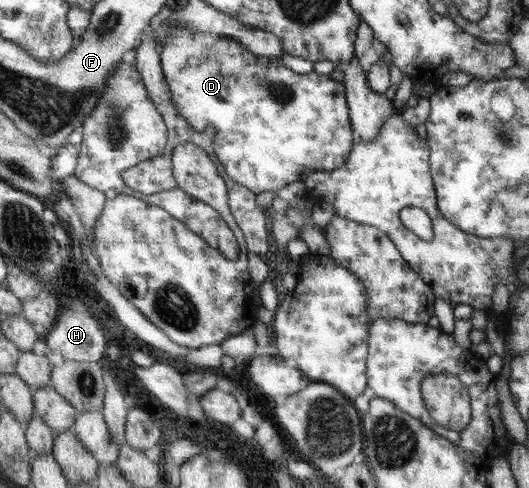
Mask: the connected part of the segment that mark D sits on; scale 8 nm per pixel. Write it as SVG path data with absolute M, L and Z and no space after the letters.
M171 28L165 36L165 42L159 50L162 60L163 75L166 76L166 82L170 85L170 96L177 106L178 113L190 123L199 133L203 133L205 128L212 124L215 129L214 151L218 162L224 166L224 172L235 182L242 183L249 190L260 192L280 192L285 191L287 184L304 180L308 174L315 171L332 171L341 169L346 161L349 160L351 149L354 149L352 126L350 123L350 111L346 102L346 87L337 81L333 81L331 76L320 76L315 72L310 74L296 74L293 70L285 67L277 57L260 57L253 54L250 50L243 47L242 43L235 42L234 39L225 38L219 34L207 34L207 32L193 32L193 30L179 30Z

